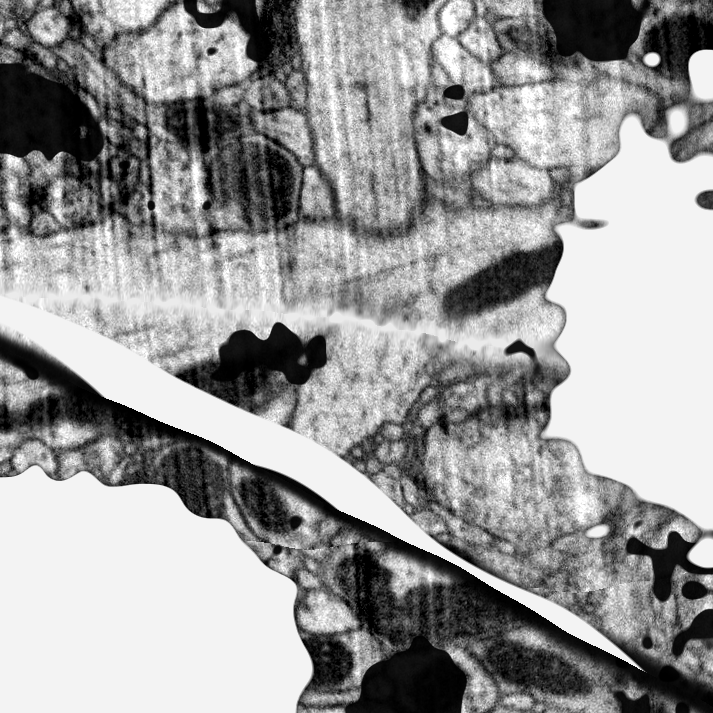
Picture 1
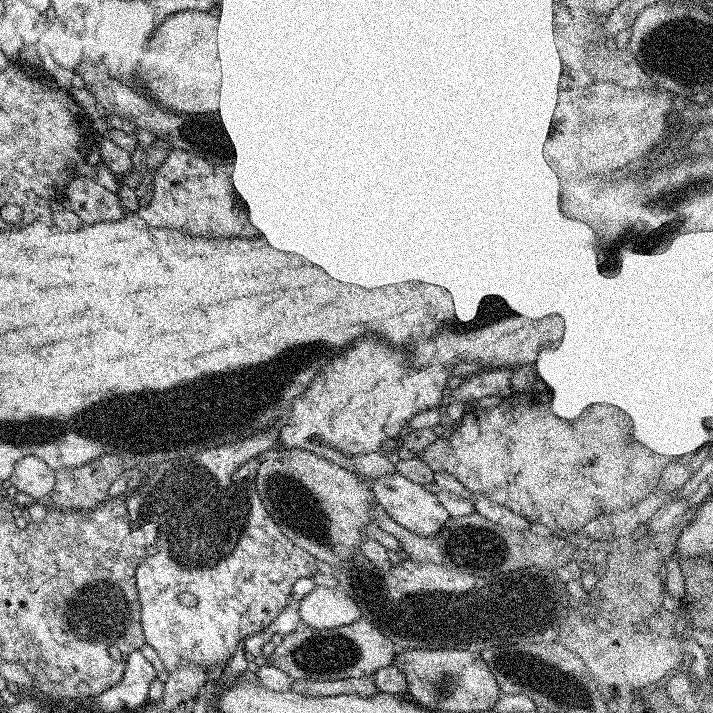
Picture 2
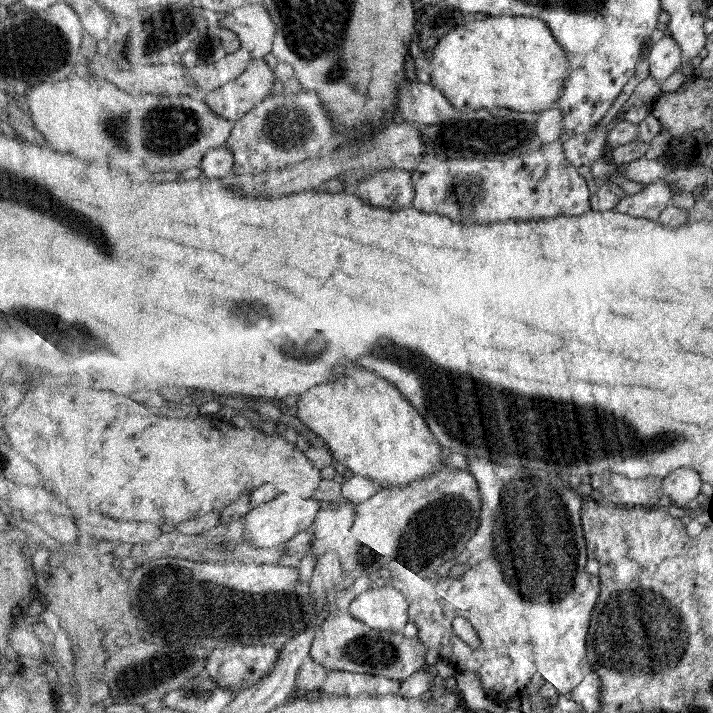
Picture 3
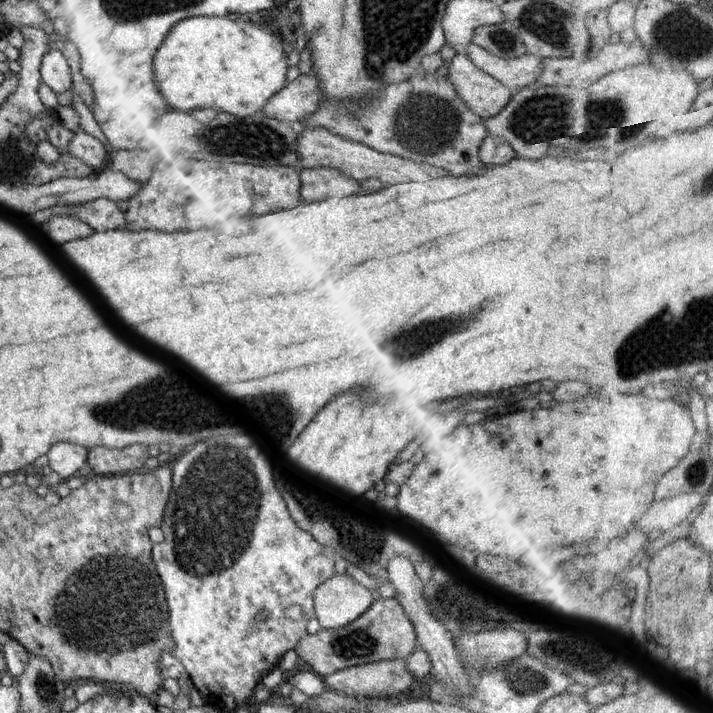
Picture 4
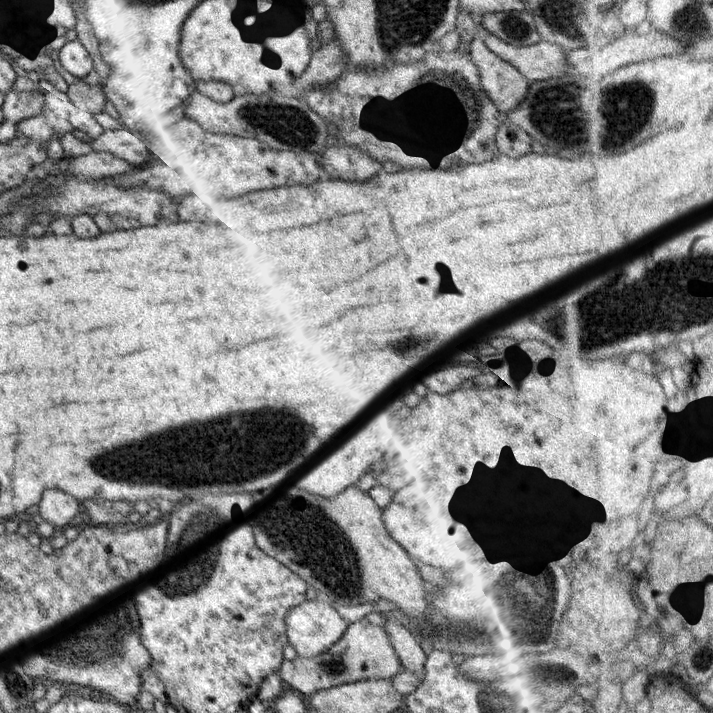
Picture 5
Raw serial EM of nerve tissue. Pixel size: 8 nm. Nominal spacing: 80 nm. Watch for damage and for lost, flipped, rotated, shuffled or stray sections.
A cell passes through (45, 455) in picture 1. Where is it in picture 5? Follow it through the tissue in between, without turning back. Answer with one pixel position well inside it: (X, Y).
(57, 507)

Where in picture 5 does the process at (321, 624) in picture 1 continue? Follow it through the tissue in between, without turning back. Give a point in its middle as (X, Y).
(311, 629)

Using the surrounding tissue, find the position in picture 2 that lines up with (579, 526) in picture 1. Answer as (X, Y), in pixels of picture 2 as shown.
(610, 509)

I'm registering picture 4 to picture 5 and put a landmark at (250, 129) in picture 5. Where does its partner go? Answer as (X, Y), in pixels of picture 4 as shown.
(233, 150)

